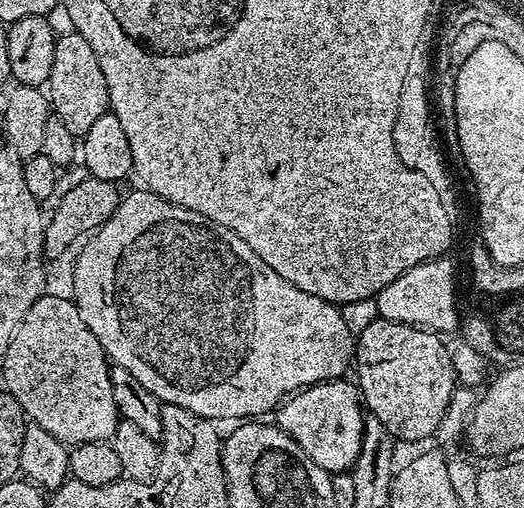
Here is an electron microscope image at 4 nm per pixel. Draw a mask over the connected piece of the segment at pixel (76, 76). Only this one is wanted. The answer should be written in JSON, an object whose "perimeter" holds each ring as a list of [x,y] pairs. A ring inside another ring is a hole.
{"perimeter":[[[74,32],[60,33],[55,39],[53,52],[53,72],[49,72],[46,89],[49,91],[49,105],[54,117],[69,128],[69,132],[82,136],[93,128],[93,123],[103,114],[108,113],[111,101],[105,76],[101,73],[101,64],[97,64],[97,55],[85,36]]]}

